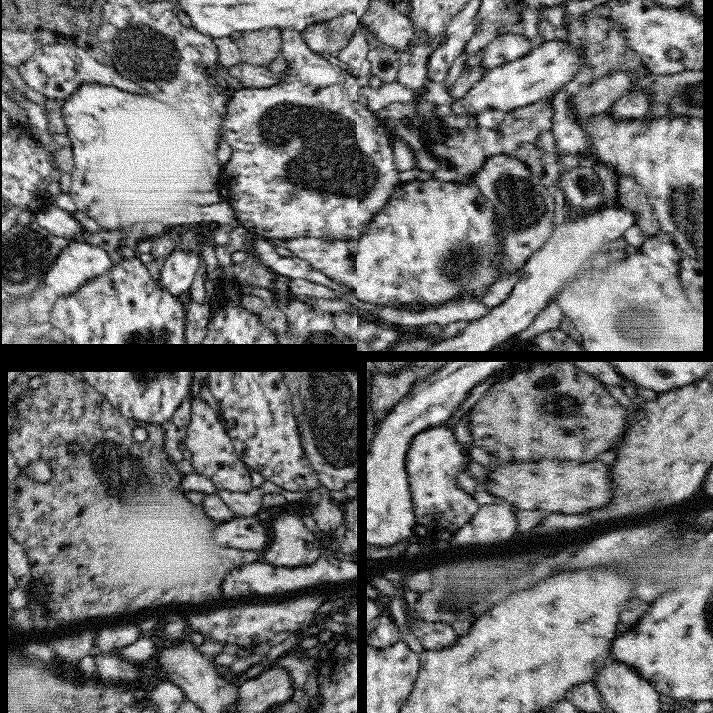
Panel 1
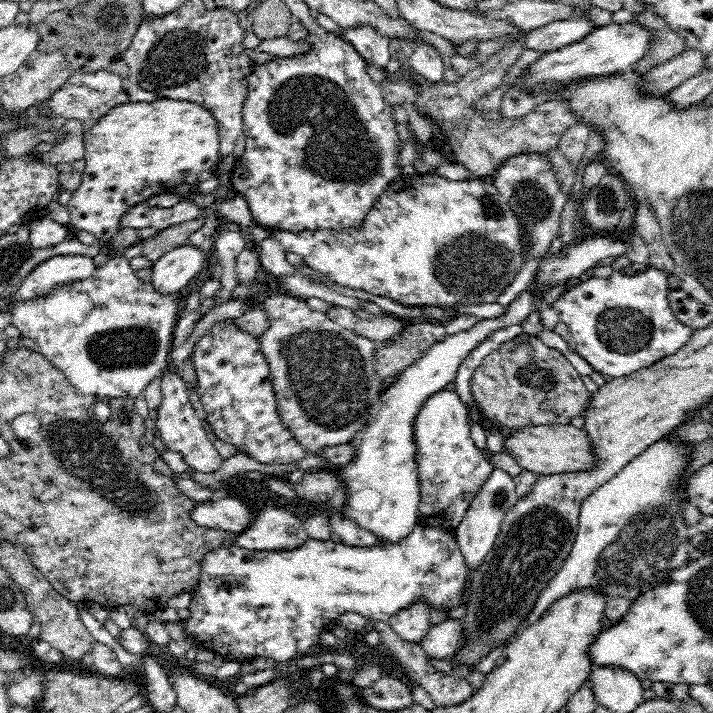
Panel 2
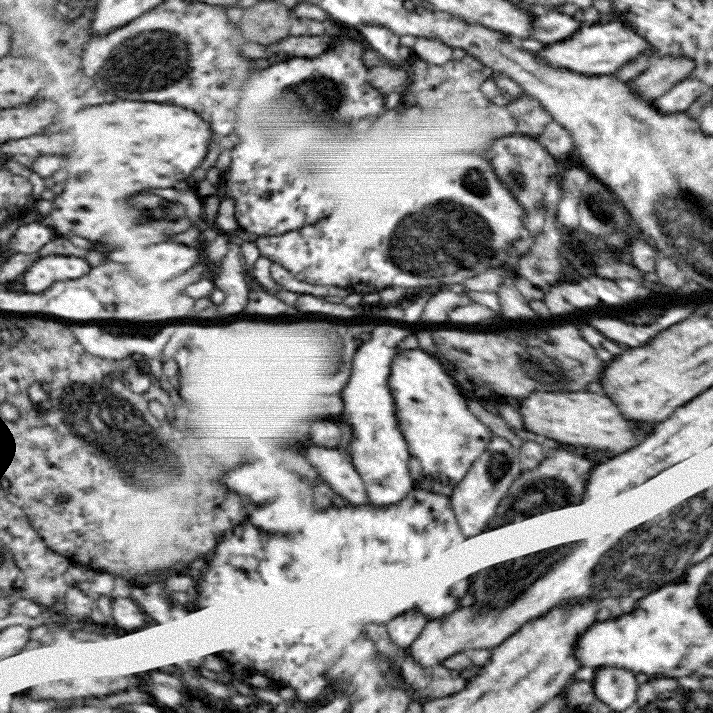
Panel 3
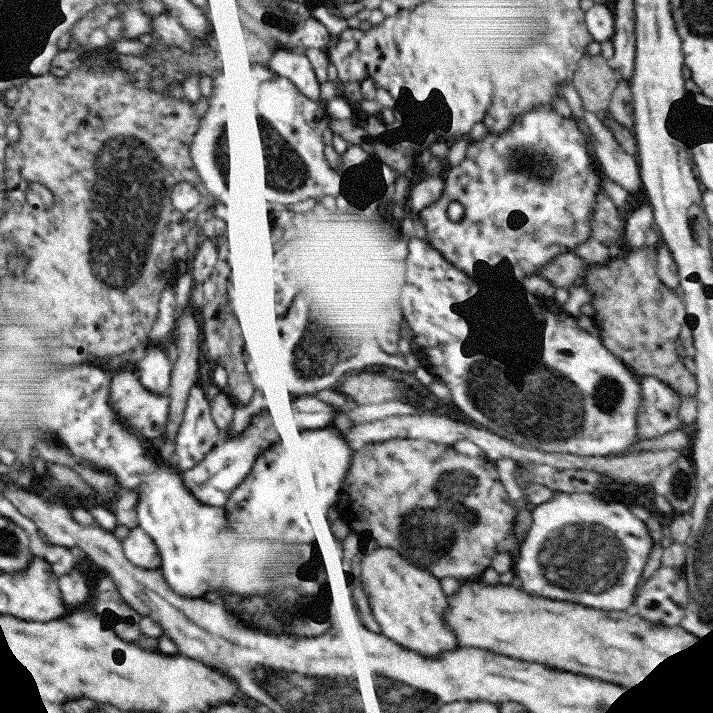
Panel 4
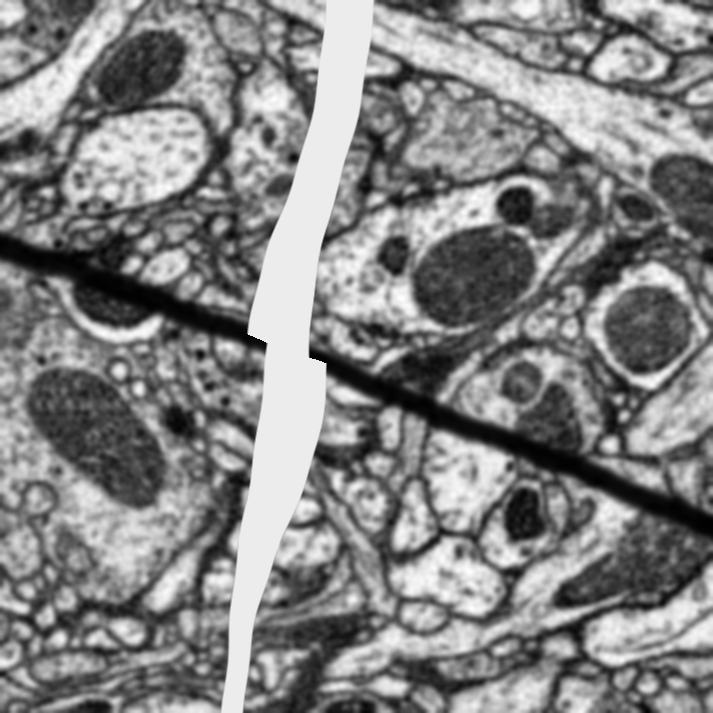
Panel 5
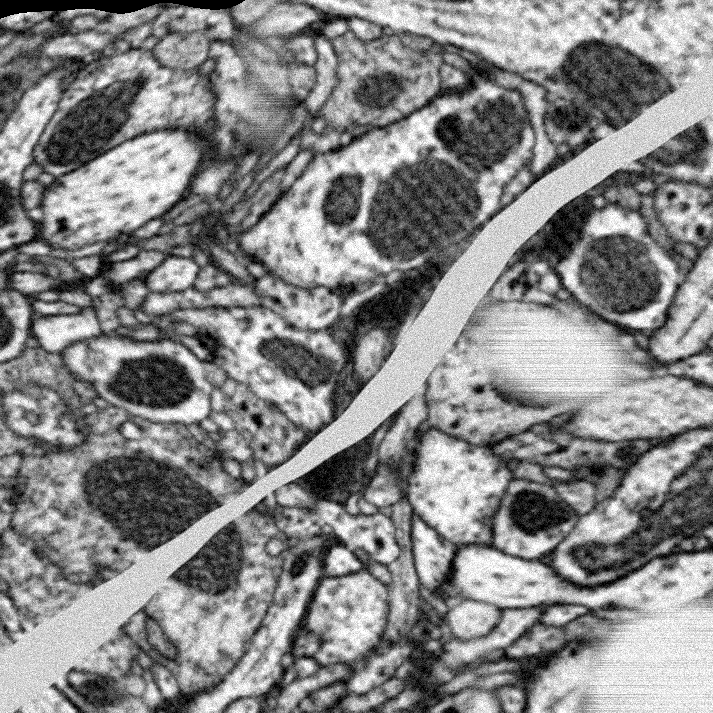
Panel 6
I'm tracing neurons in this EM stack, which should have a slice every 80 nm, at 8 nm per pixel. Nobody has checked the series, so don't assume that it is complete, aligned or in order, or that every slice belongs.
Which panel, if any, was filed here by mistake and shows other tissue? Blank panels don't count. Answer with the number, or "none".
none

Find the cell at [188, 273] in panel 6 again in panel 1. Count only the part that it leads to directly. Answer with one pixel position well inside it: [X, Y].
[179, 271]

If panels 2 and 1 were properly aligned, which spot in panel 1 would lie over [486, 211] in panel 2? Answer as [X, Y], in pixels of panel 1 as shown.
[477, 205]

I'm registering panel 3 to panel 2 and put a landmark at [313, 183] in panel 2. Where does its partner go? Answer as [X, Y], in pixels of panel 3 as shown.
[296, 191]

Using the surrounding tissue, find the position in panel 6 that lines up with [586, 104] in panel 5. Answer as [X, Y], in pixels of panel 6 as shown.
[491, 23]

